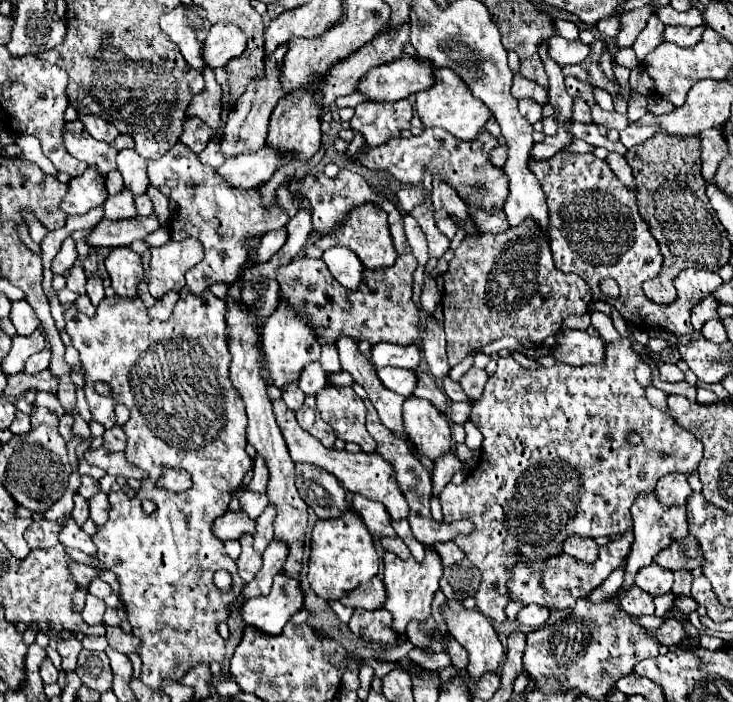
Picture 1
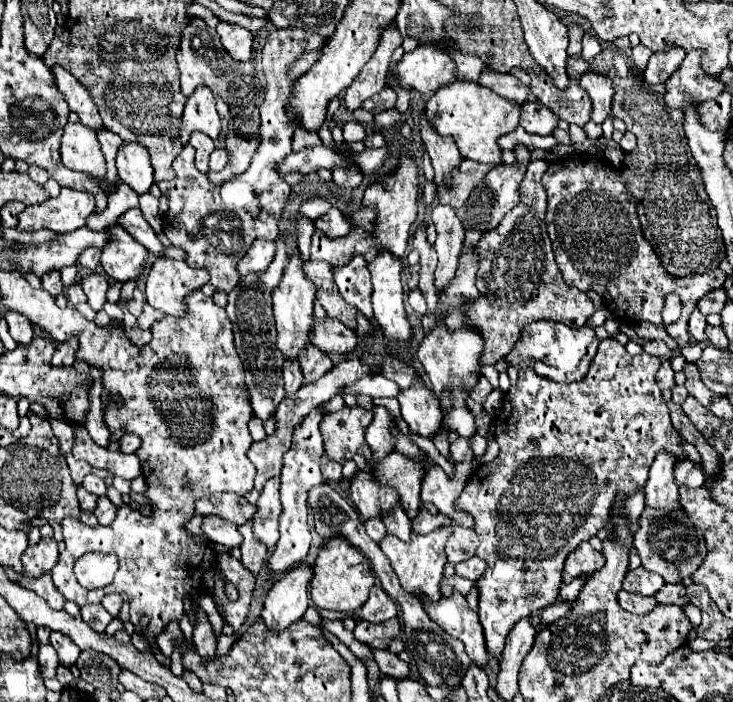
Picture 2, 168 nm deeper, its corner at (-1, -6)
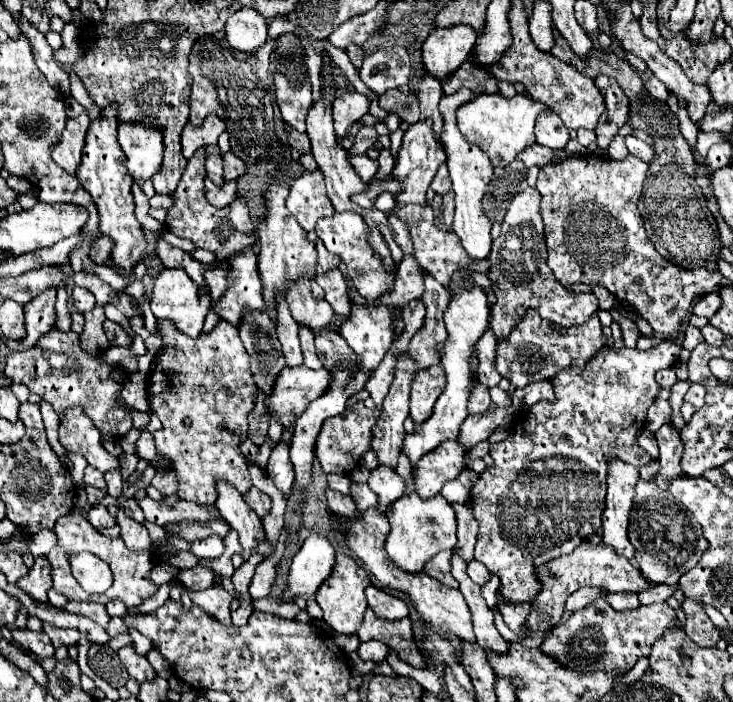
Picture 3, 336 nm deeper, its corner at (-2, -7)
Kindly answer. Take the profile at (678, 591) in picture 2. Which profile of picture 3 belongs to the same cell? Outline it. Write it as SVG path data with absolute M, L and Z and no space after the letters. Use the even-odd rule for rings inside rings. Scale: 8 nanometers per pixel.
M657 584L657 586L653 586L653 588L647 588L647 590L641 590L641 592L637 592L637 596L639 596L639 602L641 602L641 604L667 602L667 598L669 598L669 596L673 596L673 590L675 590L675 586Z

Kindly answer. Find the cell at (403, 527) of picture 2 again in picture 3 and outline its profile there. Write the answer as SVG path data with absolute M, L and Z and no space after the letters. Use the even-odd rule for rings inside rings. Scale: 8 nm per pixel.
M351 480L351 498L359 510L367 510L367 508L377 506L375 492L371 492L371 488L367 484L359 484L353 480Z

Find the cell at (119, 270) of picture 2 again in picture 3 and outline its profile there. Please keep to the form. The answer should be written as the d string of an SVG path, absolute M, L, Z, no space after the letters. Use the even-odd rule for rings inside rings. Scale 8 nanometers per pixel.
M111 104L101 110L99 118L91 122L91 128L85 138L85 148L81 156L81 164L75 172L79 178L81 186L91 194L93 202L99 208L99 230L101 234L107 234L115 240L115 248L111 252L111 260L117 268L121 270L131 270L137 260L145 256L145 234L141 224L137 222L133 210L133 194L131 194L131 184L133 178L127 174L125 168L125 154L121 152L121 146L117 144L117 126L119 126L119 108L117 104Z

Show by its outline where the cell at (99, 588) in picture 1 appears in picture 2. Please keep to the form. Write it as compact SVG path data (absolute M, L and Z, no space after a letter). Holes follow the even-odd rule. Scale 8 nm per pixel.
M110 593L110 595L104 595L102 599L102 605L110 611L110 615L118 617L118 611L120 611L120 605L122 605L122 597L118 593Z

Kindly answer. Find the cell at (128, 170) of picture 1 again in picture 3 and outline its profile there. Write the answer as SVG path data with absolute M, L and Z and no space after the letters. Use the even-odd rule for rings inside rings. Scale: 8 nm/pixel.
M145 124L119 126L119 144L127 156L127 172L133 180L149 180L163 160L163 132Z

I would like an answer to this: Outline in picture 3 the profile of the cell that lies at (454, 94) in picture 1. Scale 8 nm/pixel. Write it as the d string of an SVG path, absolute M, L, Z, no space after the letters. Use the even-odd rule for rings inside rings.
M481 94L457 110L457 122L461 134L469 142L487 152L495 166L505 168L505 164L511 164L519 152L535 144L535 122L537 116L545 112L545 108L545 104L525 98L523 94L515 94L513 98L503 98L499 94Z

